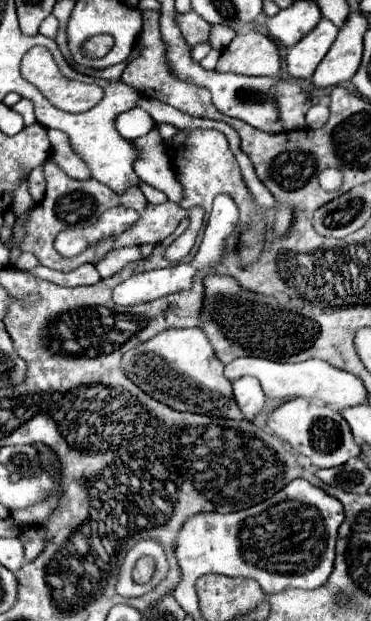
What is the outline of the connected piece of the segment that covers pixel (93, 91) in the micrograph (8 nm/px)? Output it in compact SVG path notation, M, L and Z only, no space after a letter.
M33 47L33 49L29 49L23 56L23 61L21 61L21 75L23 75L23 78L29 81L29 83L35 85L55 107L59 107L59 109L63 109L63 111L73 111L73 113L77 113L77 111L87 111L87 109L91 109L93 105L97 105L97 101L103 97L103 89L101 89L99 85L67 79L67 77L59 71L47 47Z

